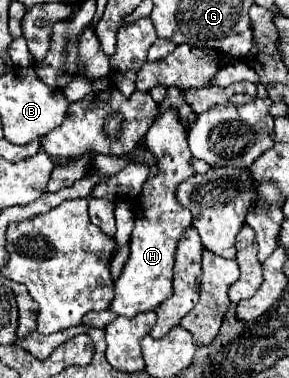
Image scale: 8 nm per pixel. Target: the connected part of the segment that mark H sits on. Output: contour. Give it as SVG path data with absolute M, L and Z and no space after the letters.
M174 110L164 112L156 118L146 134L146 146L156 154L156 174L148 178L142 186L136 204L136 224L130 238L130 258L116 280L116 296L110 304L110 310L118 316L136 316L140 312L154 310L172 294L172 268L176 256L176 242L184 236L184 230L192 224L192 214L176 204L174 190L176 186L194 174L188 160L192 158L186 134L182 124L178 122L178 114Z

